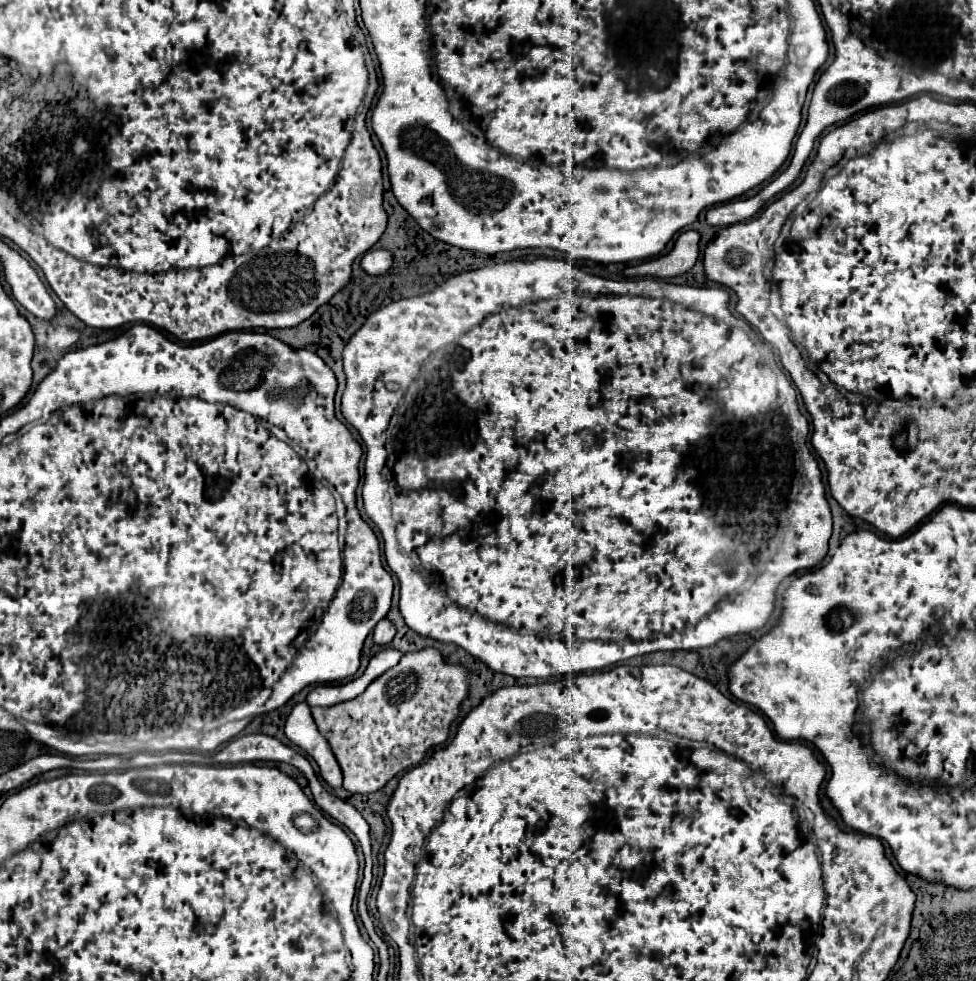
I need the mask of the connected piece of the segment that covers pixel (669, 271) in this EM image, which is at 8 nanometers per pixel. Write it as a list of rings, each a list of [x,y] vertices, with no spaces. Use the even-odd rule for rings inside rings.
[[[687,230],[677,238],[677,242],[669,254],[645,260],[637,266],[629,266],[623,270],[623,274],[629,278],[641,278],[641,276],[673,278],[673,276],[679,276],[679,274],[691,270],[693,264],[697,262],[699,240],[701,240],[699,232]]]

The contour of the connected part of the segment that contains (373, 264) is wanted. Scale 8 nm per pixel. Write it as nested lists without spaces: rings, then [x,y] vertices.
[[[371,250],[361,260],[361,266],[367,274],[385,274],[391,268],[391,264],[393,264],[391,252],[385,250]]]

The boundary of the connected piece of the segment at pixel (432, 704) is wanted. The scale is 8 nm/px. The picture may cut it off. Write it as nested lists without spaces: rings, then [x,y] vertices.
[[[425,648],[419,652],[405,654],[395,668],[379,676],[359,698],[329,708],[313,708],[311,712],[317,730],[329,742],[343,770],[343,788],[353,794],[375,792],[383,788],[395,774],[419,764],[433,746],[443,744],[447,740],[449,726],[455,720],[459,704],[465,696],[467,696],[467,670],[463,670],[463,666],[447,664],[435,648]]]

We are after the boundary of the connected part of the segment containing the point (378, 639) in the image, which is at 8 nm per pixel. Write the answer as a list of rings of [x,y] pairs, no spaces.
[[[387,618],[381,620],[381,622],[375,626],[375,630],[373,630],[373,642],[375,642],[377,646],[387,646],[387,644],[391,644],[393,636],[395,636],[395,626],[393,626]]]

